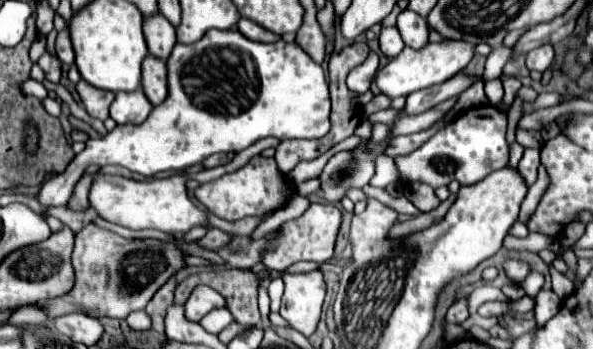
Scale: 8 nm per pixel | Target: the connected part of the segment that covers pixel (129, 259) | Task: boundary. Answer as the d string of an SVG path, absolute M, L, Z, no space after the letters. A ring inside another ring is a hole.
M95 223L85 225L75 235L71 263L75 269L75 283L71 291L67 295L35 303L47 313L49 321L67 313L85 313L97 319L125 319L129 313L145 309L155 291L185 265L183 253L173 243L161 243L155 239L125 239L113 231L101 229Z

